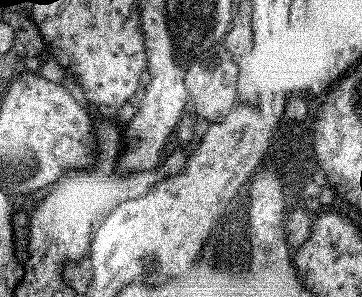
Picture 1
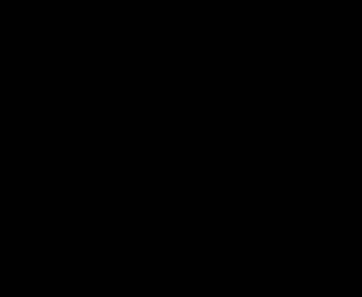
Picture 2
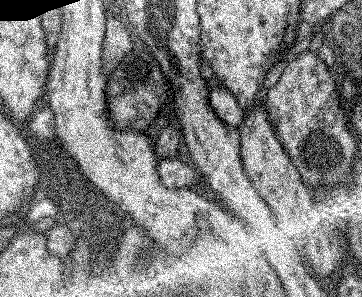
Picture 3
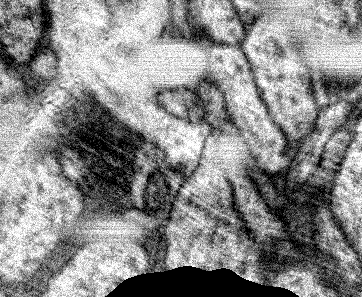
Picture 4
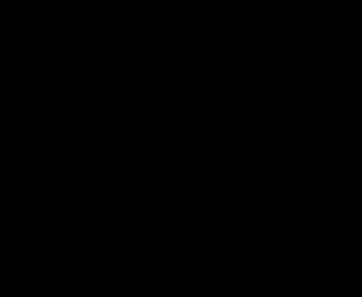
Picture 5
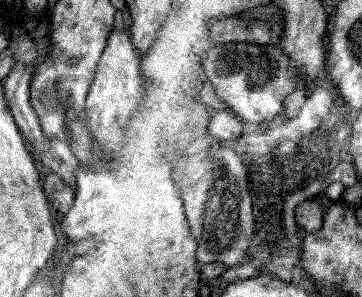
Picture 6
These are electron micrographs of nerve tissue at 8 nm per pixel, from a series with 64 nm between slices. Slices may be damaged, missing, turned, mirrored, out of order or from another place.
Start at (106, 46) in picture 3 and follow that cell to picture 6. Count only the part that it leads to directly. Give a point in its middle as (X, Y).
(233, 31)

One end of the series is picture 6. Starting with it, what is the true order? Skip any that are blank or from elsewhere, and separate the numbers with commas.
6, 4, 3, 1

